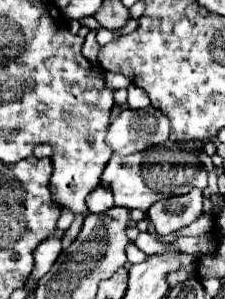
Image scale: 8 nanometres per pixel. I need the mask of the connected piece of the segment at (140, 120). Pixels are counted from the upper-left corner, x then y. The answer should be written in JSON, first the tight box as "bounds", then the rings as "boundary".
{"bounds":[107,109,169,155],"boundary":[[[125,109],[109,127],[107,143],[119,155],[149,149],[151,145],[165,143],[169,137],[169,119],[161,109]]]}

